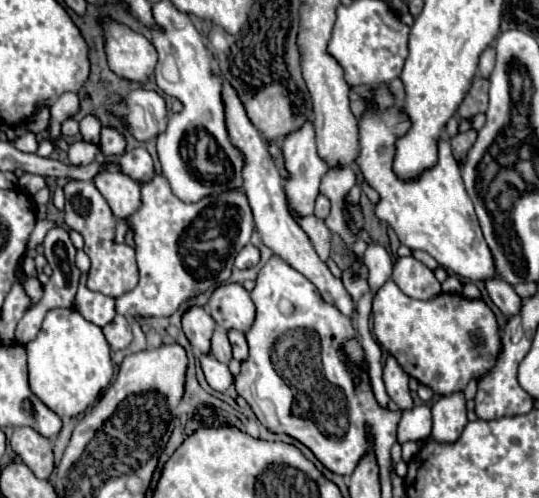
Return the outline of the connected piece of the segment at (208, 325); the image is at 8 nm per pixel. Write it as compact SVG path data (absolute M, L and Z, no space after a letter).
M188 307L182 315L182 331L200 353L210 353L210 337L216 329L216 321L204 307Z

